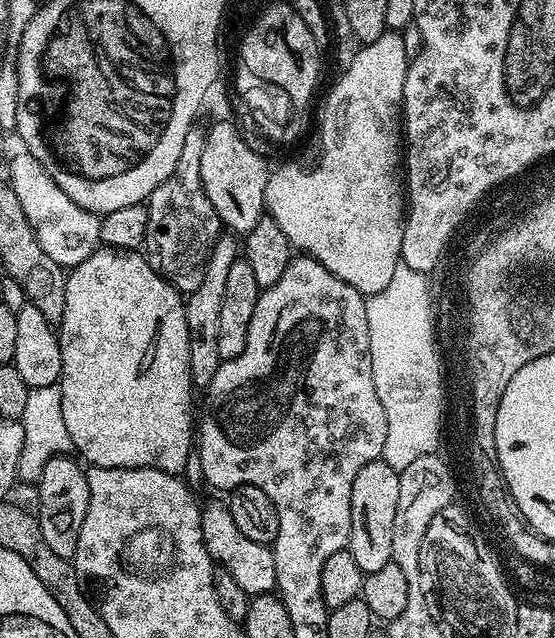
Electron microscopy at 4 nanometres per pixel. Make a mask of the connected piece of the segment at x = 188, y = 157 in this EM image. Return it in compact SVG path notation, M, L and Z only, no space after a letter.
M197 124L188 130L174 171L147 200L148 226L144 253L151 266L183 294L199 288L210 252L223 228L203 190L200 165L206 133L206 129Z

